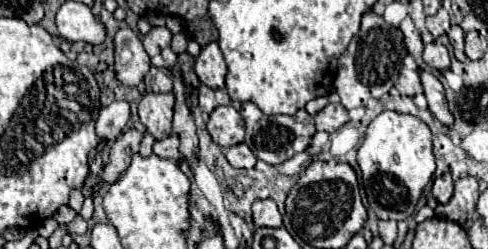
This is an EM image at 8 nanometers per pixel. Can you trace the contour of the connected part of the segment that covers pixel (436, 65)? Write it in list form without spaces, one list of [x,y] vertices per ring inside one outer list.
[[[440,41],[428,43],[428,45],[424,45],[424,61],[426,61],[432,69],[444,71],[444,69],[448,69],[448,67],[450,67],[448,49],[446,49]]]

